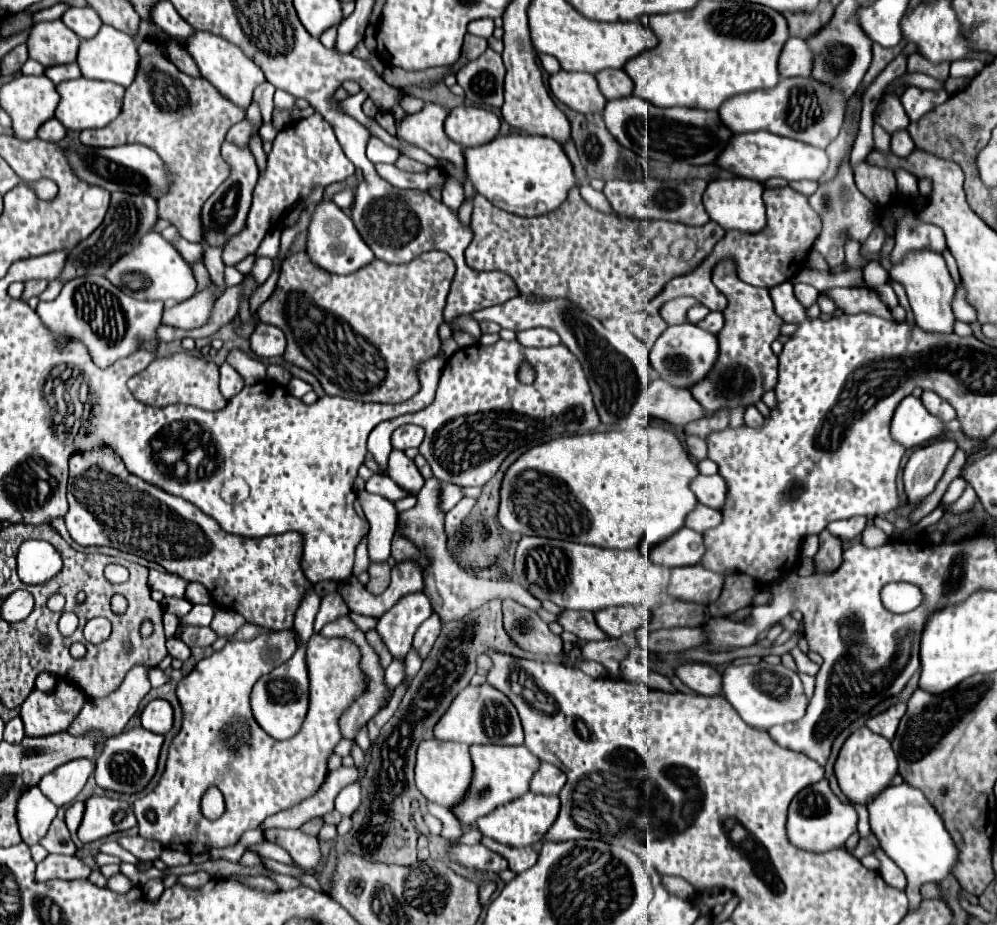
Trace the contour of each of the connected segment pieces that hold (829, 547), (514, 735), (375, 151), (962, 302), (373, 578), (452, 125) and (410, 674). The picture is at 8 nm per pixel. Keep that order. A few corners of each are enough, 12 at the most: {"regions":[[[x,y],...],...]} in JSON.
{"regions":[[[822,530],[814,556],[818,572],[834,570],[842,560],[842,542]],[[466,686],[434,726],[438,740],[522,744],[514,704]],[[376,136],[370,138],[366,154],[374,164],[394,164],[396,148]],[[964,288],[956,290],[952,310],[962,322],[976,322],[974,308],[966,302]],[[370,564],[370,594],[382,594],[390,584],[390,566]],[[458,106],[444,122],[464,148],[498,134],[500,120],[484,108]],[[414,650],[406,656],[404,682],[410,684],[418,674],[422,660]]]}

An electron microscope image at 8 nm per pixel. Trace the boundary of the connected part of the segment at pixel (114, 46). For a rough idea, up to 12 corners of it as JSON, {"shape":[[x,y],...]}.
{"shape":[[112,26],[80,40],[82,76],[126,88],[138,70],[134,38]]}

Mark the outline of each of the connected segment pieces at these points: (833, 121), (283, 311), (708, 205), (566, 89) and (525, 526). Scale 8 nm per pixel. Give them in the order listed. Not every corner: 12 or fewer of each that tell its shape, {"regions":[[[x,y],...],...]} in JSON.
{"regions":[[[812,78],[730,96],[734,132],[768,130],[826,148],[844,122],[840,90]],[[442,252],[278,278],[260,322],[330,396],[396,404],[440,352]],[[712,180],[704,192],[710,220],[724,230],[766,226],[764,184]],[[560,70],[548,84],[562,104],[600,114],[606,98],[588,72]],[[662,426],[560,436],[500,484],[498,522],[658,544],[698,504]]]}

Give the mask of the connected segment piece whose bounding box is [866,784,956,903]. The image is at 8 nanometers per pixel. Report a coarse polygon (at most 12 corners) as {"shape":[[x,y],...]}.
{"shape":[[884,788],[866,806],[907,898],[940,882],[956,846],[920,790]]}

